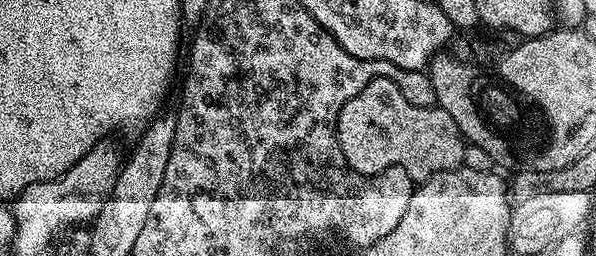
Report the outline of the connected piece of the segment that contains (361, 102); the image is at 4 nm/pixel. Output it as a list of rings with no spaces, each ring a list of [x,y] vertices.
[[[388,79],[369,81],[369,85],[365,85],[357,97],[349,97],[349,101],[345,101],[337,121],[337,137],[345,161],[362,175],[380,175],[390,167],[400,167],[409,173],[411,180],[422,181],[442,171],[455,171],[463,166],[465,140],[453,117],[449,117],[449,113],[437,105],[418,107],[405,101],[401,89],[397,89],[397,85]]]

